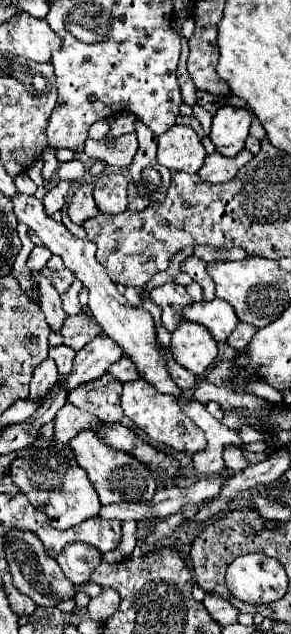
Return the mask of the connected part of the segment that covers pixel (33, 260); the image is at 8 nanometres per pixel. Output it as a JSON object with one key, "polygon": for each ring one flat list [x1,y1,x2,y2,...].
{"polygon":[[34,247,32,253,30,253,30,257,28,257,28,267,30,267,30,270,40,271,46,267,46,263,48,263,50,257,52,257,50,249,38,249,38,247]]}

